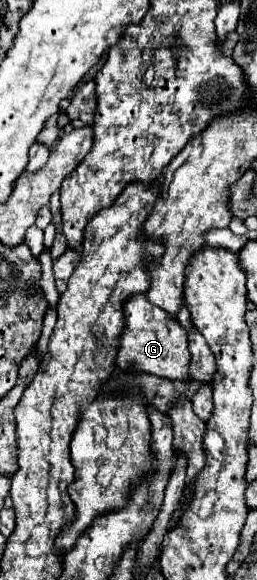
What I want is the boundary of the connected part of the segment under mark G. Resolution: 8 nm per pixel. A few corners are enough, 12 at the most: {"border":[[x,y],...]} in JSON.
{"border":[[127,298],[117,366],[187,380],[187,330]]}

